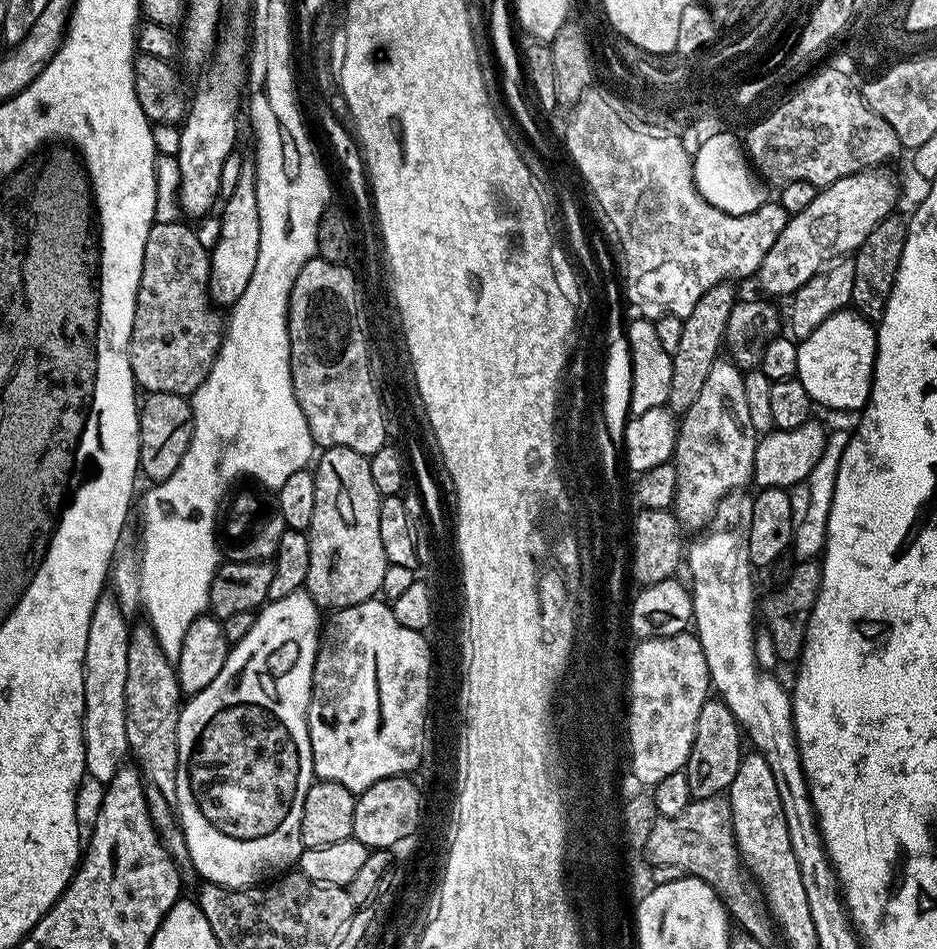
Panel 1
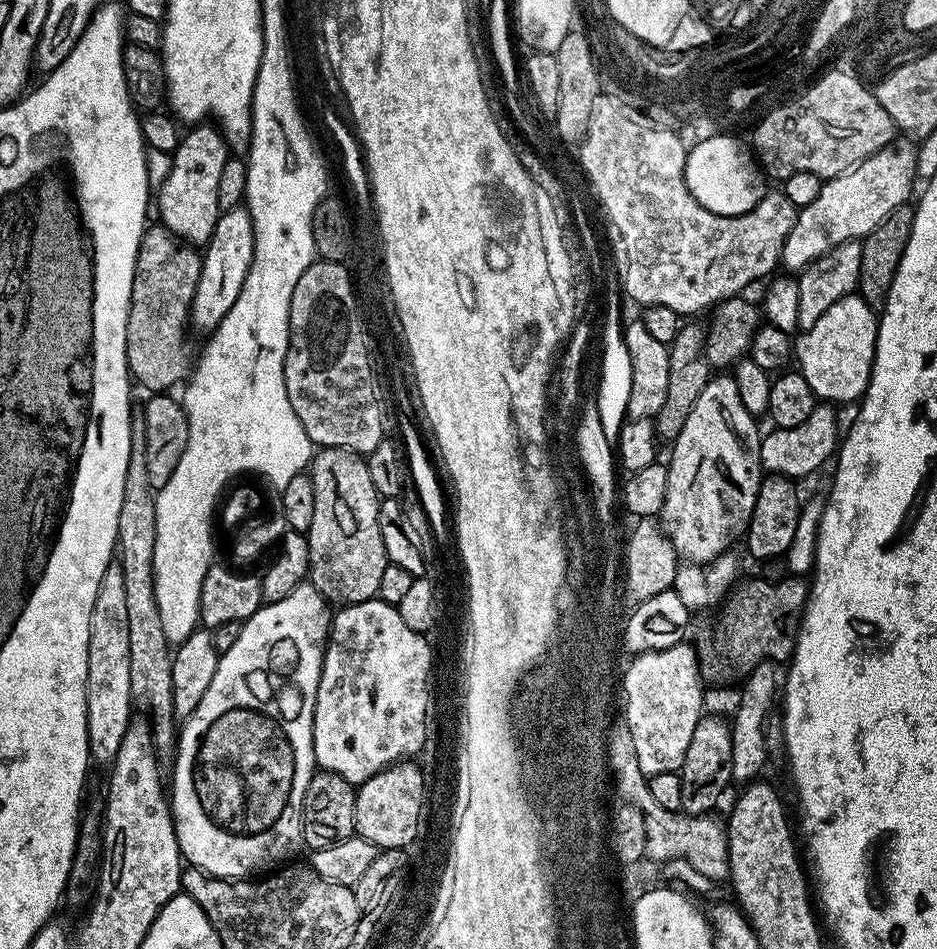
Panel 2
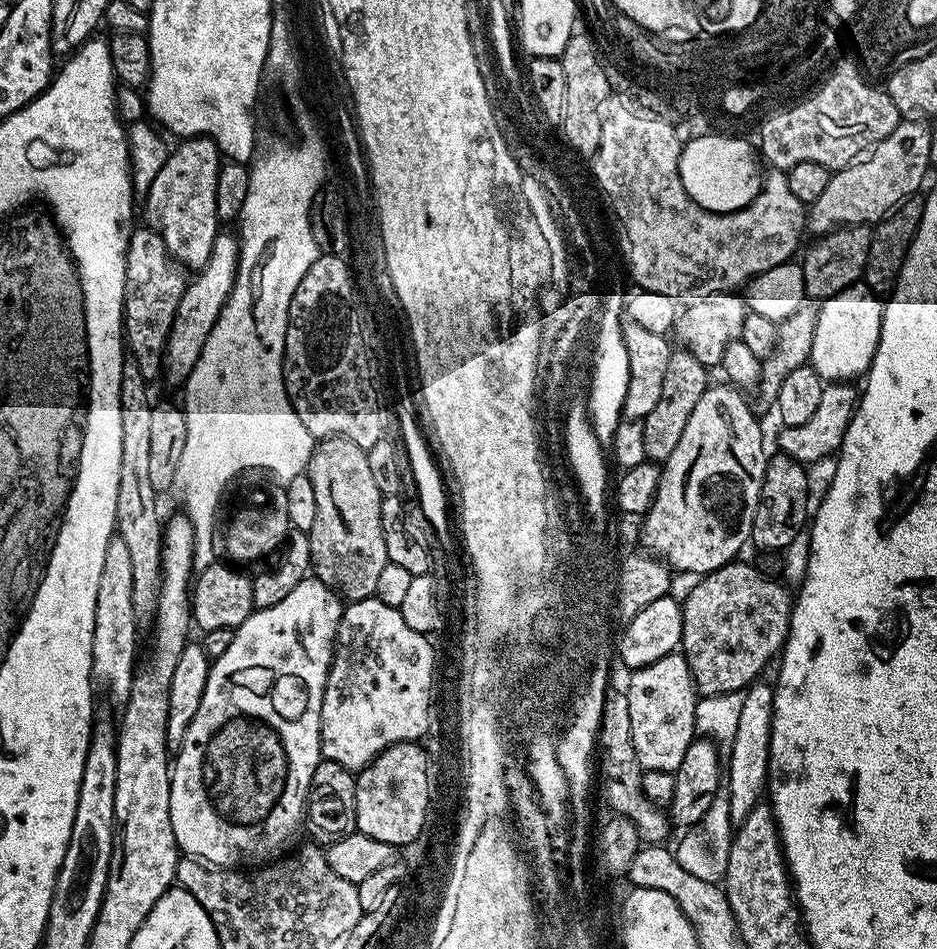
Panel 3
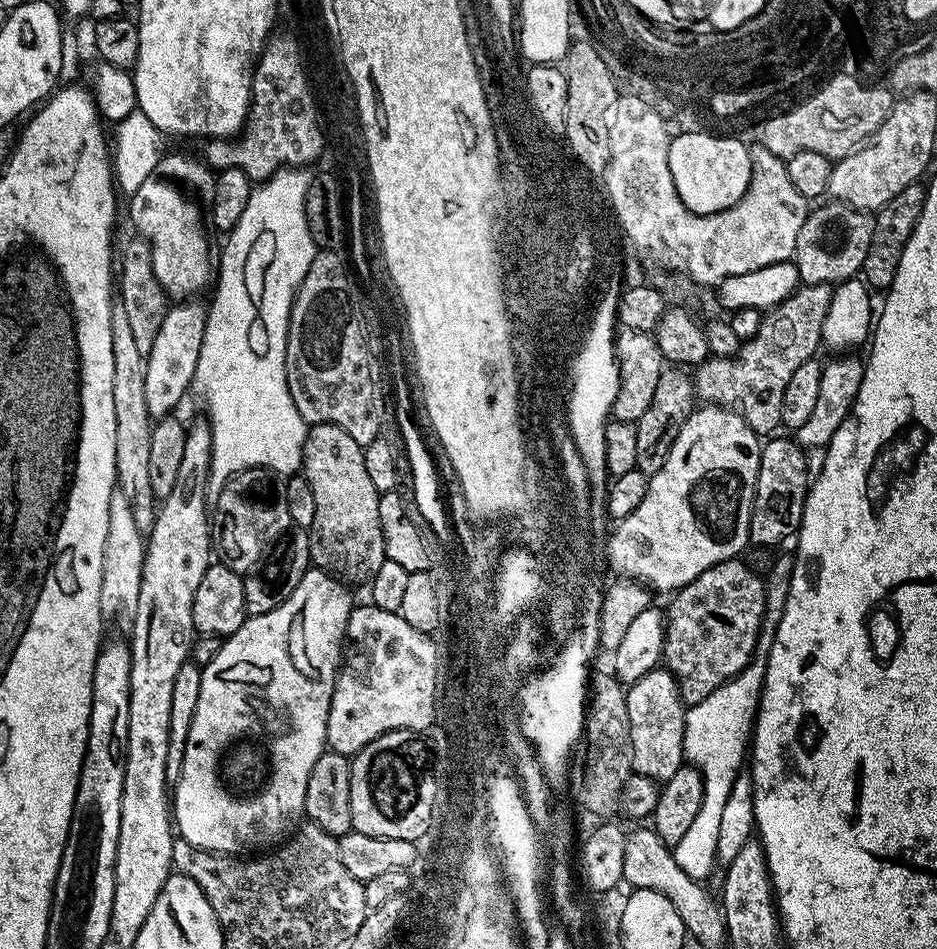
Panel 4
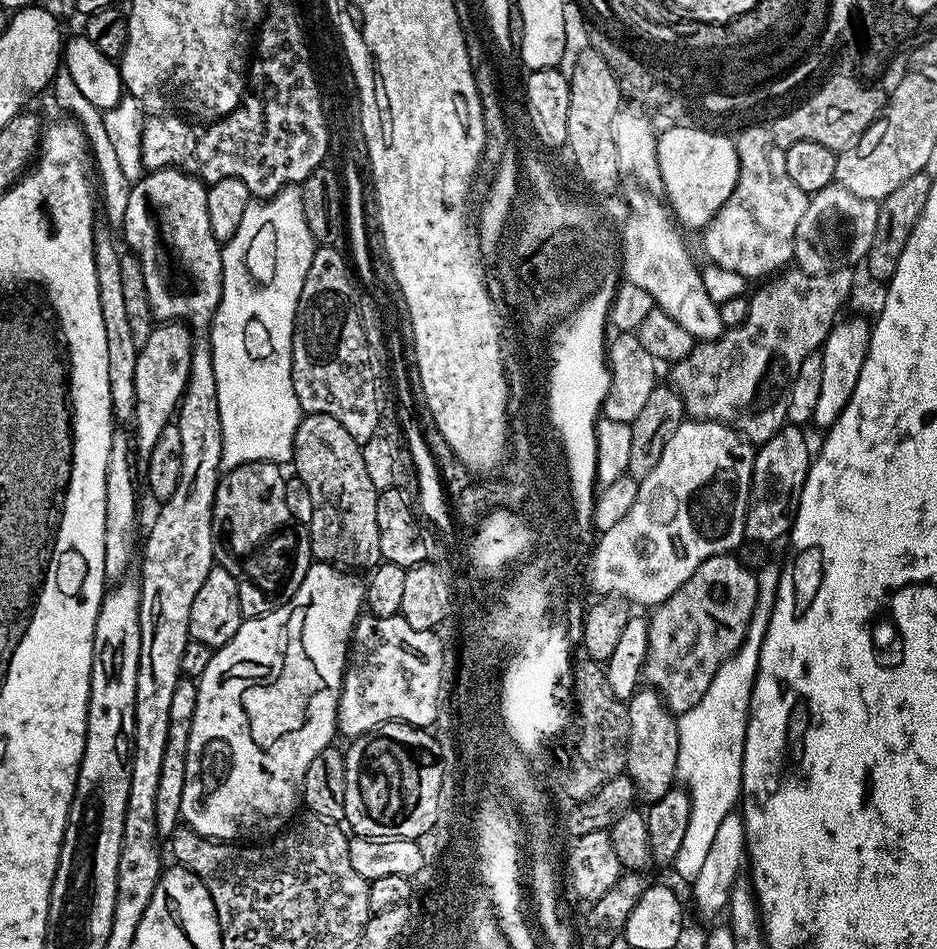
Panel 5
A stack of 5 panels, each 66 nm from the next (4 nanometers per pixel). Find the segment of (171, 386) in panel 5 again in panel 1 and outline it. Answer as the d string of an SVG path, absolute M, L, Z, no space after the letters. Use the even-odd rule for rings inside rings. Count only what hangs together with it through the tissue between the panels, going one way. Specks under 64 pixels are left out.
M245 158L242 162L242 171L238 174L234 194L223 197L218 217L221 233L210 250L212 269L208 279L208 294L212 297L213 304L231 306L238 302L238 298L242 298L242 290L246 290L250 283L250 274L254 274L254 265L258 262L258 242L262 239L262 222L258 222L255 159Z

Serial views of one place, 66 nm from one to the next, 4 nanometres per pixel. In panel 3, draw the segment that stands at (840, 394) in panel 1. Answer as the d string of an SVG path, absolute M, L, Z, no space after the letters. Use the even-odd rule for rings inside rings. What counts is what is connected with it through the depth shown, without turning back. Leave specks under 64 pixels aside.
M863 282L851 284L850 287L846 287L838 294L819 303L808 362L810 367L819 374L821 380L827 383L852 382L855 381L854 378L863 377L867 373L880 341L883 305L883 301L877 296L877 293L872 292Z

